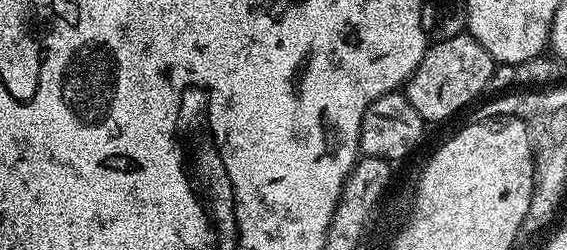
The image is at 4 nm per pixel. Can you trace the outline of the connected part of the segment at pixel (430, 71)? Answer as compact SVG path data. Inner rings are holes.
M461 34L440 38L424 51L422 62L418 62L414 74L408 79L406 95L423 121L448 120L491 82L492 68L492 55L473 36Z

